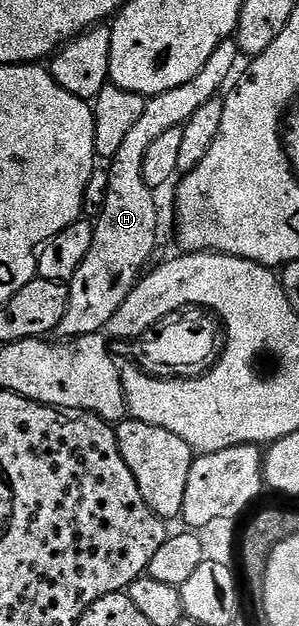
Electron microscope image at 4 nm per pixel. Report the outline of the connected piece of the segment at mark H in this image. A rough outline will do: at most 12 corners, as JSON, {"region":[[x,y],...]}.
{"region":[[236,41],[146,101],[108,163],[91,249],[55,331],[102,333],[157,246],[143,156],[226,89]]}

